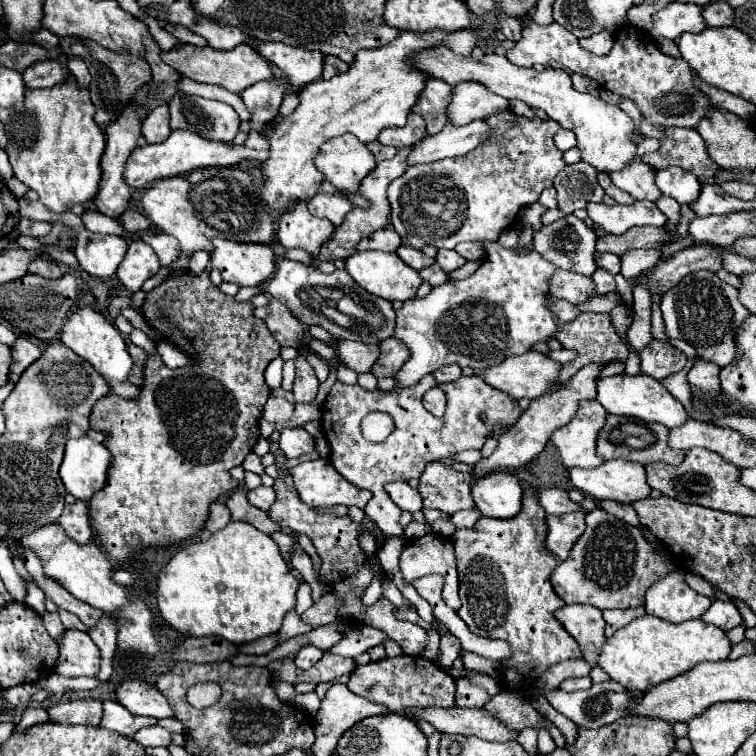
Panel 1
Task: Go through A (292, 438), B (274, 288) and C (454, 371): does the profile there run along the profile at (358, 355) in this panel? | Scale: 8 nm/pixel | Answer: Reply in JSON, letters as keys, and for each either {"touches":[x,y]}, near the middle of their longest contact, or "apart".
{"A":"apart","B":{"touches":[358,342]},"C":"apart"}

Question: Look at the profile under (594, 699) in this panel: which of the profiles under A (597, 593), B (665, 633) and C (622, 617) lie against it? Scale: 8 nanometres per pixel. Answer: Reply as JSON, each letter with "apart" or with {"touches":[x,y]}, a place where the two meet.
{"A":"apart","B":{"touches":[619,684]},"C":"apart"}

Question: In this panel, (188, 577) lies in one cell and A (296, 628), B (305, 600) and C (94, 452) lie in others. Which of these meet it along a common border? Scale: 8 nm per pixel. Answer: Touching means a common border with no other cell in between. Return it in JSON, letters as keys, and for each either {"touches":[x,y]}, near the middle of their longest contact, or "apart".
{"A":{"touches":[283,619]},"B":{"touches":[295,597]},"C":"apart"}

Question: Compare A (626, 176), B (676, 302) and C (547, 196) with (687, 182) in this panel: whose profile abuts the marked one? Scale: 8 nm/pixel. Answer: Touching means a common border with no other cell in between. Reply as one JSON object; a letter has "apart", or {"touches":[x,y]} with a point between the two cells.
{"A":{"touches":[656,184]},"B":"apart","C":"apart"}

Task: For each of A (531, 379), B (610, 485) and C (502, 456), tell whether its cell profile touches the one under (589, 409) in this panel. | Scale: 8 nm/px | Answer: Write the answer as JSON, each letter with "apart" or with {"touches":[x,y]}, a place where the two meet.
{"A":"apart","B":{"touches":[587,467]},"C":{"touches":[573,416]}}

